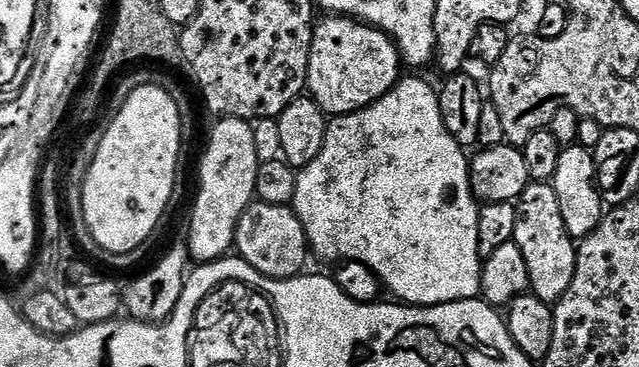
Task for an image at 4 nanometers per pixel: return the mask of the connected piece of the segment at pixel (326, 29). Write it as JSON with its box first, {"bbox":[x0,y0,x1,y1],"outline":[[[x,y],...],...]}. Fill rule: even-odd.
{"bbox":[306,17,403,116],"outline":[[[326,17],[326,20],[323,23],[321,20],[314,29],[306,81],[309,94],[314,94],[315,101],[327,111],[327,116],[347,115],[364,109],[380,97],[387,95],[398,83],[400,78],[398,70],[403,70],[403,67],[398,46],[386,36],[385,31],[379,31],[378,28],[371,27],[369,23],[360,23],[357,19],[349,17]]]}

